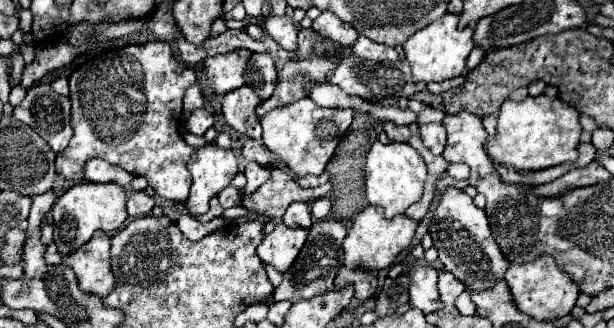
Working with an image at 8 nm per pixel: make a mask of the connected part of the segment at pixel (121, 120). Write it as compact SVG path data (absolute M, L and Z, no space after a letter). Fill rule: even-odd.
M162 41L108 49L88 59L70 75L70 101L72 101L70 125L74 129L74 135L70 139L70 145L56 157L56 171L68 181L80 183L82 165L88 159L100 157L136 177L146 177L148 185L160 197L184 203L190 189L190 173L186 169L186 163L190 159L190 145L186 145L186 141L182 139L180 119L182 97L186 89L194 85L194 81L196 81L194 69L180 63L174 57L170 45Z

